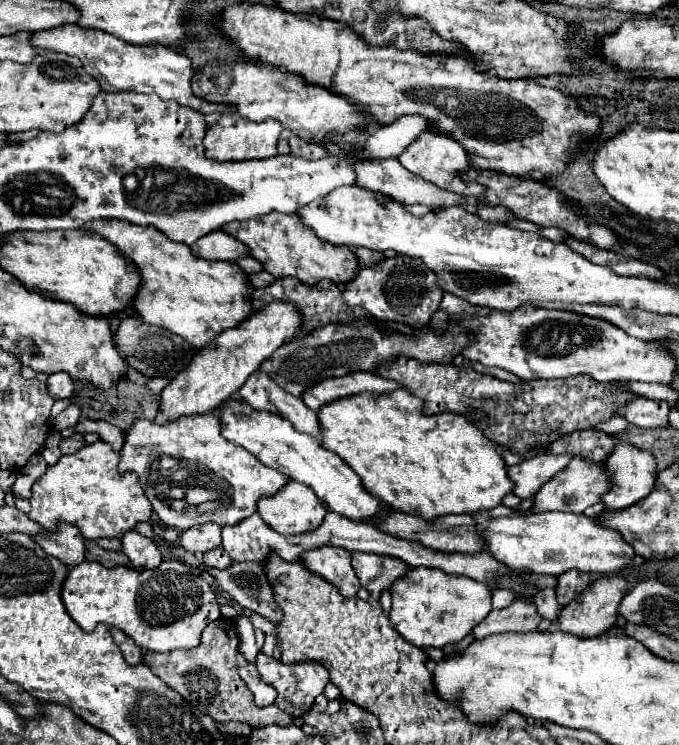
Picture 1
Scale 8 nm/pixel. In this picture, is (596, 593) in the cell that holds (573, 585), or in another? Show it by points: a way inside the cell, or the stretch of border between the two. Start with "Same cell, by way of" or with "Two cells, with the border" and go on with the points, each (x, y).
Two cells, with the border (562, 607), (579, 598), (592, 582)

